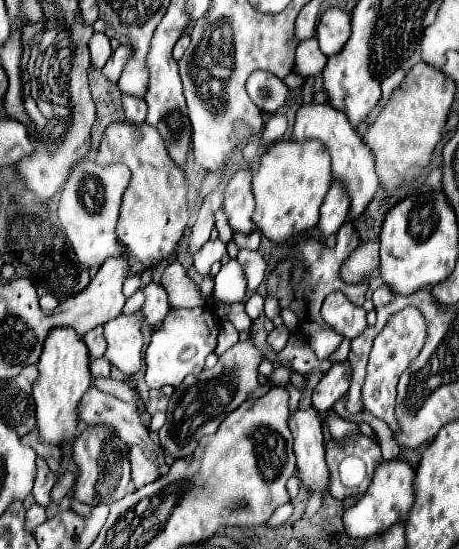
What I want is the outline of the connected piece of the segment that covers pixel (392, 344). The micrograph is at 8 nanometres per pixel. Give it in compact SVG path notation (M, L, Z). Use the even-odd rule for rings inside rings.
M409 305L401 311L397 311L395 315L391 315L391 319L387 321L387 325L383 327L383 331L379 333L379 337L373 343L367 379L363 385L363 403L365 403L367 413L373 413L389 423L393 437L399 435L399 425L395 425L395 387L397 387L399 375L411 365L415 355L419 355L419 351L425 343L425 335L427 335L427 325L425 325L421 311L413 305Z

